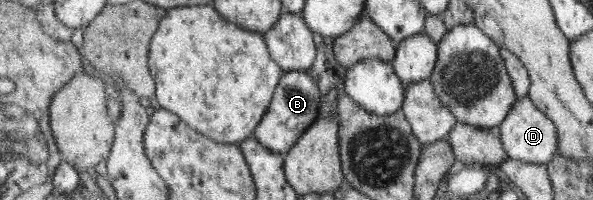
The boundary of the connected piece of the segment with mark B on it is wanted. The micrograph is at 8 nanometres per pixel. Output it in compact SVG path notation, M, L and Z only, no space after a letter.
M298 71L285 72L277 89L278 93L275 93L274 101L269 105L268 112L262 118L254 135L268 149L286 155L320 117L318 109L320 109L322 91L316 85L313 75Z

